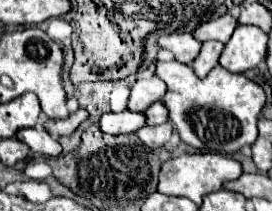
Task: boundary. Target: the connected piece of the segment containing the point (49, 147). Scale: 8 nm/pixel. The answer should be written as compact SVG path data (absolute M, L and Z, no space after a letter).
M22 128L16 134L16 138L26 142L32 152L38 152L44 156L60 156L62 152L62 146L48 132L40 132L36 128Z

